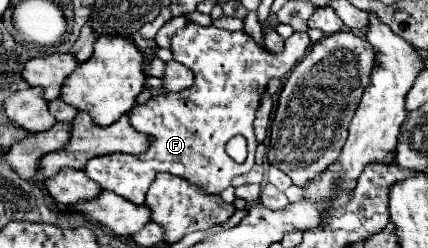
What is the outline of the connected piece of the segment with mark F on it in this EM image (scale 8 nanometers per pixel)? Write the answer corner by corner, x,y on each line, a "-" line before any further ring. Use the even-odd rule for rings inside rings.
189,24
173,36
171,52
177,62
185,64
195,74
193,86
175,94
157,94
143,106
137,104
129,112
129,120
139,132
153,136
149,150
143,154
117,152
113,156
95,156
85,166
87,176
103,190
111,190
133,204
145,202
145,194
157,172
183,176
205,192
219,194
231,186
235,176
247,174
255,164
257,140
253,134
253,120
267,82
271,78
285,78
295,64
303,60
309,46
309,36
295,32
285,40
281,54
271,54
259,48
245,32
-
237,134
245,136
249,146
249,156
243,164
237,164
225,152
227,140

